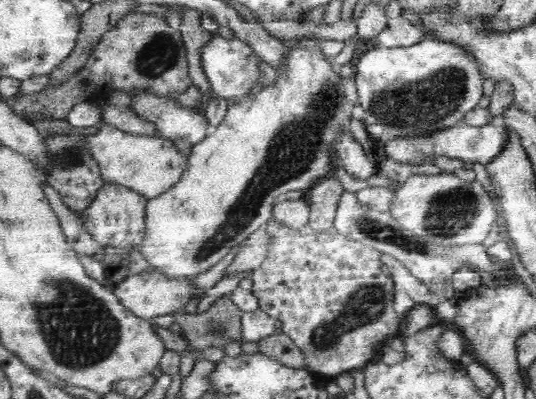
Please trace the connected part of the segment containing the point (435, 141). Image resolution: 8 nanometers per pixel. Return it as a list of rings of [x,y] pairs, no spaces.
[[[501,123],[498,126],[493,124],[483,127],[475,127],[467,124],[450,127],[430,134],[429,136],[416,136],[413,138],[385,138],[385,152],[387,157],[391,157],[402,163],[422,163],[426,162],[424,155],[447,155],[448,157],[457,157],[470,166],[474,163],[486,165],[496,156],[505,150],[509,138],[509,129]]]

